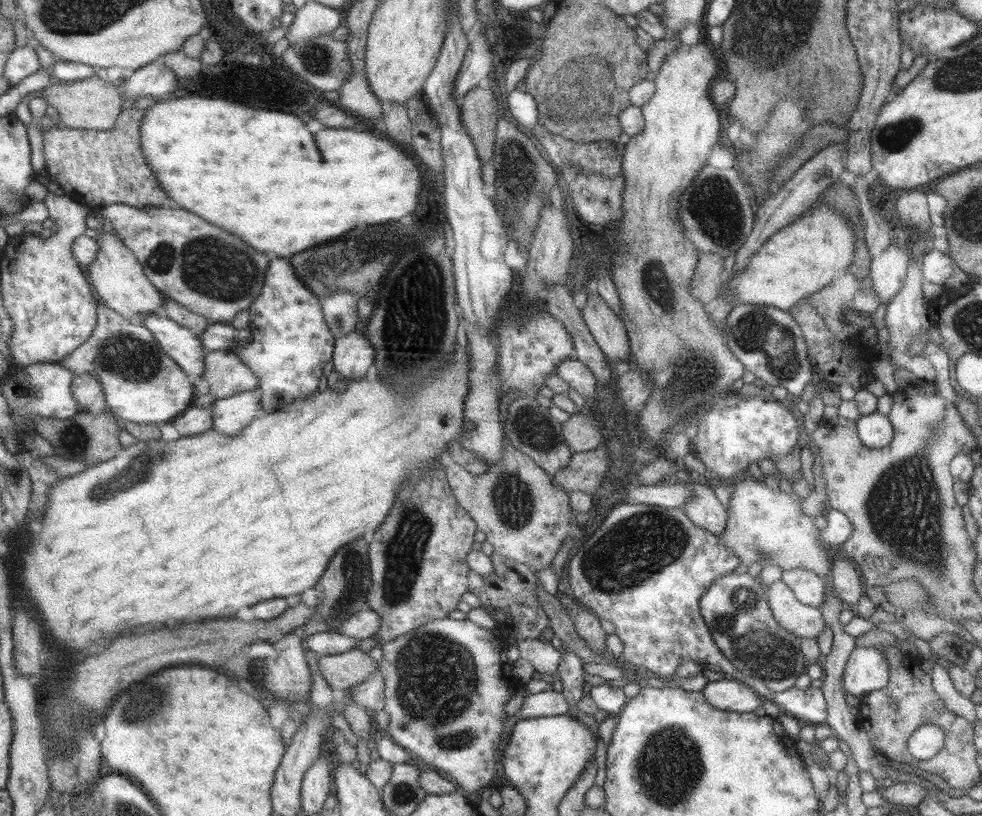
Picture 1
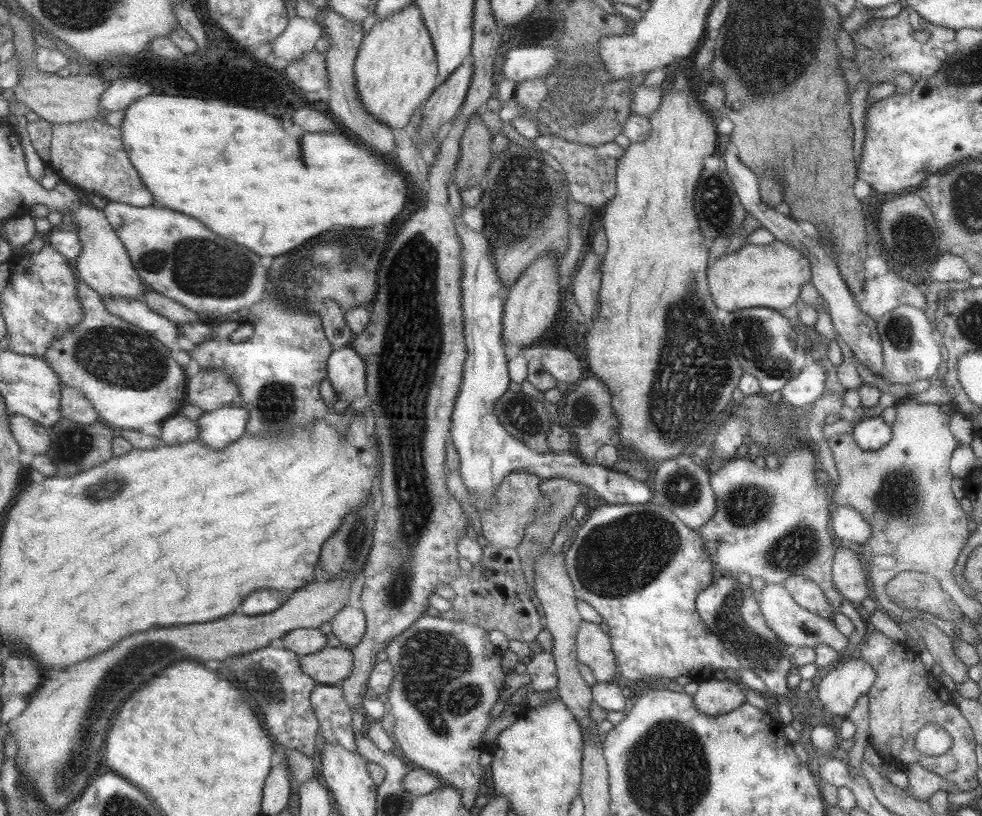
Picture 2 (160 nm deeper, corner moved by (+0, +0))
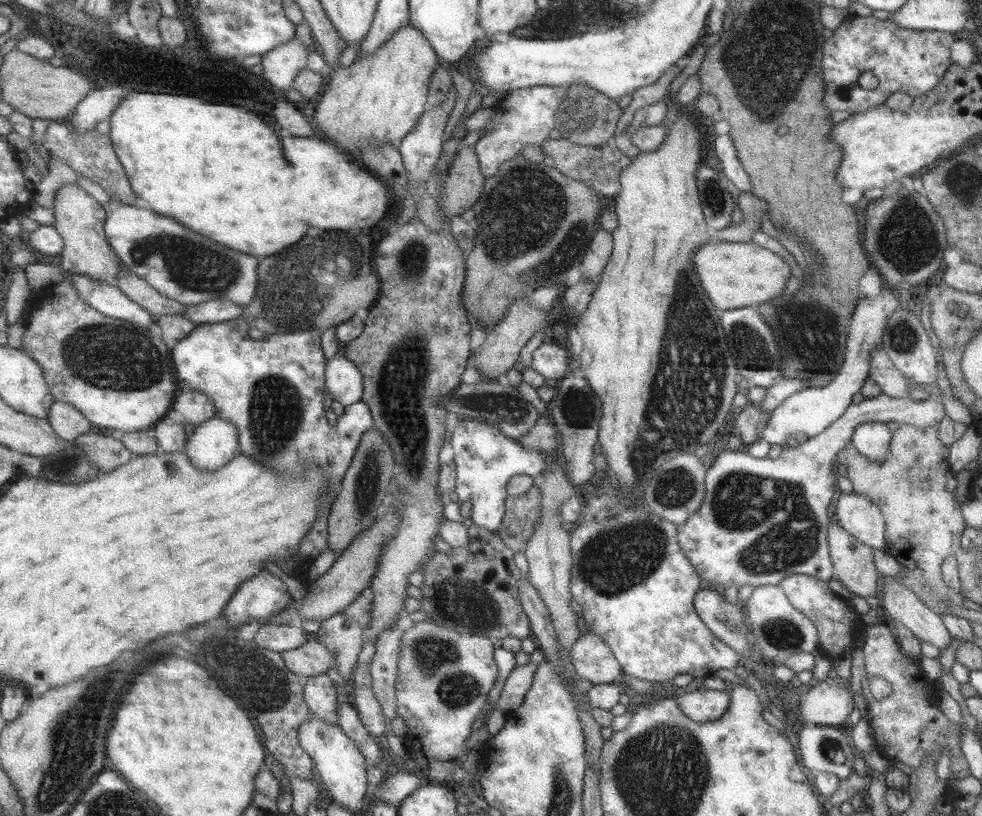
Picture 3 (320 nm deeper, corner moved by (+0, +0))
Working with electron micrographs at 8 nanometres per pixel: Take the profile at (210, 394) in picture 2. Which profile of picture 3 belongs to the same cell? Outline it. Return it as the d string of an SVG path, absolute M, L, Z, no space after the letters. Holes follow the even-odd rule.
M198 390L179 392L172 408L174 416L195 428L215 416L215 403Z

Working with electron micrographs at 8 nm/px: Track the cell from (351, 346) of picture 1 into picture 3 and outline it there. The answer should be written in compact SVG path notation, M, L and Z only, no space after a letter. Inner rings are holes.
M339 352L325 363L324 388L333 401L346 408L362 397L362 376L355 363Z

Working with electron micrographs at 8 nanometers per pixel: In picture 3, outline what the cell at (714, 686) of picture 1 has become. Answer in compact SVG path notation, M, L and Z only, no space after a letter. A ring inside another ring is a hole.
M699 687L694 692L689 693L681 690L679 694L681 696L675 698L679 711L687 719L699 724L719 719L729 706L729 688L719 692L719 690Z

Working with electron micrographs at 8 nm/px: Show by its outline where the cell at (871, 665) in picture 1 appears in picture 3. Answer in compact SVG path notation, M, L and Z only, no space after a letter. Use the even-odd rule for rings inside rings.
M838 676L814 684L809 690L802 690L799 716L803 725L840 727L847 724L847 715L854 708L849 694L849 679Z

